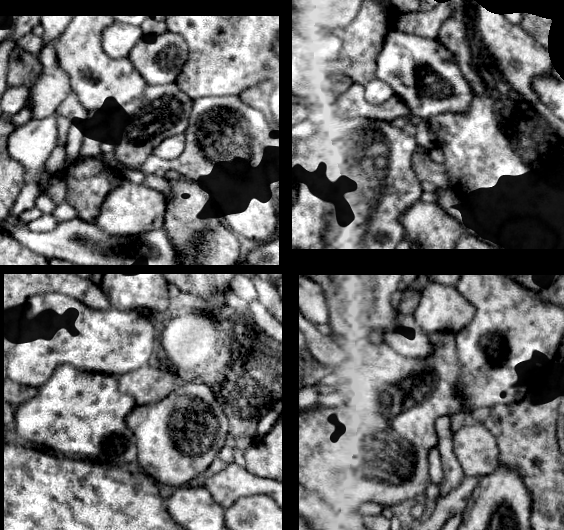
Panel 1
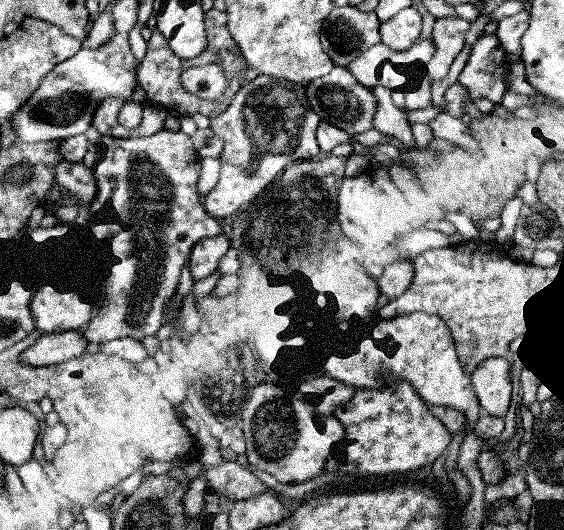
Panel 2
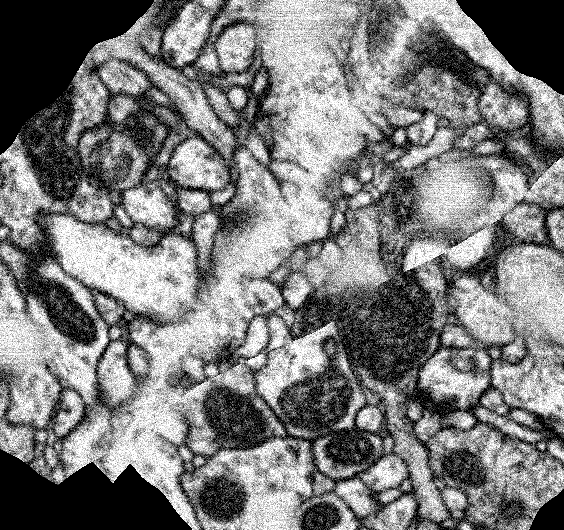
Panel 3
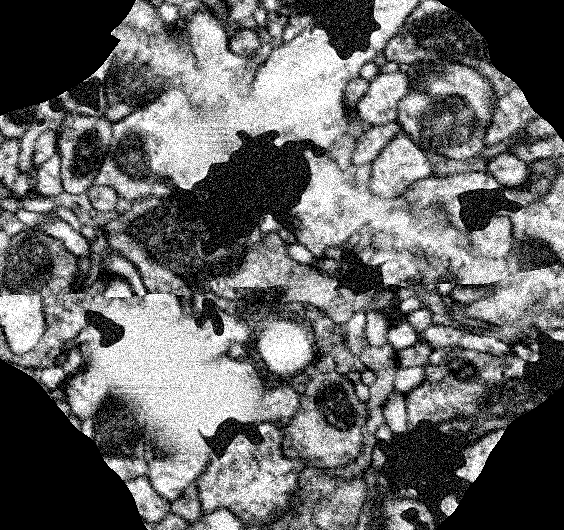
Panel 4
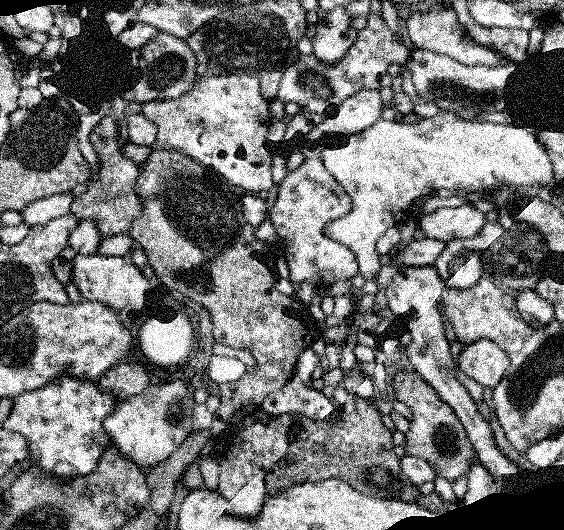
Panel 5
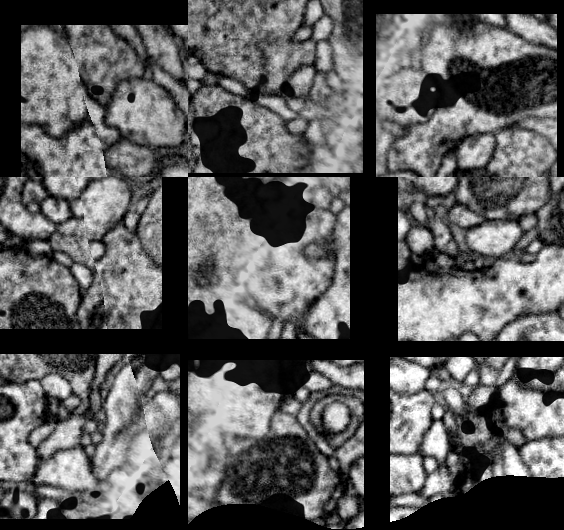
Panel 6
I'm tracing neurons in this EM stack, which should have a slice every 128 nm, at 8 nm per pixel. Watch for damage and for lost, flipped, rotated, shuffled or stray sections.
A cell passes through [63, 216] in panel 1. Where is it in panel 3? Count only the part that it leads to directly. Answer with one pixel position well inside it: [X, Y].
[462, 419]

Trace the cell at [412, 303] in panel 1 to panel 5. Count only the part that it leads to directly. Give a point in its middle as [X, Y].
[424, 252]

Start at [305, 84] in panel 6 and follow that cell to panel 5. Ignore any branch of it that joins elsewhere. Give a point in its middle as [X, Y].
[298, 397]

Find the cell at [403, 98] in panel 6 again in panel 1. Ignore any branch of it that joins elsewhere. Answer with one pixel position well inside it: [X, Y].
[477, 450]

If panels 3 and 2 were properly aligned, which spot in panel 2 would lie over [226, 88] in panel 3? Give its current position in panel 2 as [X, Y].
[36, 391]

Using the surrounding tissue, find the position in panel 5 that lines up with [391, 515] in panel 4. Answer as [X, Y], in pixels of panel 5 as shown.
[164, 529]

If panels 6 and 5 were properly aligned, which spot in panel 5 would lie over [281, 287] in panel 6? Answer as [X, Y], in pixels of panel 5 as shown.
[295, 198]

